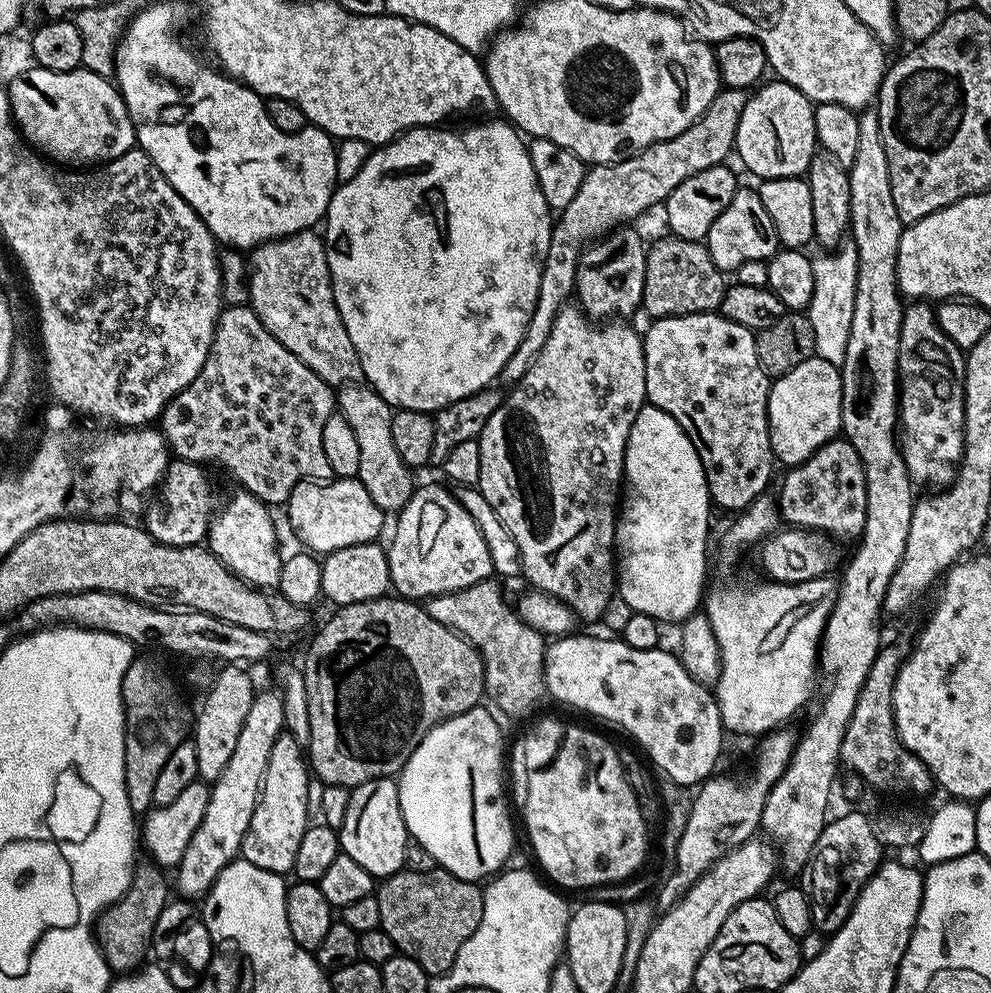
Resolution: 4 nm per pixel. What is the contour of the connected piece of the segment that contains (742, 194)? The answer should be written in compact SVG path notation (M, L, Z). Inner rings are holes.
M737 187L734 198L730 198L730 206L714 218L706 243L710 258L714 258L714 266L725 274L734 274L746 262L767 262L778 251L778 241L774 222L770 222L770 214L766 214L766 206L762 206L759 191Z

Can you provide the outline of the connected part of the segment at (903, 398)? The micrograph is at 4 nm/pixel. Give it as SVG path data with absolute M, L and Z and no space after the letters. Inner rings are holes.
M912 302L905 307L898 338L898 382L900 415L898 439L900 453L908 467L908 476L917 489L943 490L956 480L956 470L964 456L964 362L965 353L942 330L936 321L936 310L928 302Z

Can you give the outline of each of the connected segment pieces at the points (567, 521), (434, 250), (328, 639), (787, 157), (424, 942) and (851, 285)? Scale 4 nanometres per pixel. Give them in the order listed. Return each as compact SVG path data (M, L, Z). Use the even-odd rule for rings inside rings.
M566 306L558 314L558 318L554 318L554 330L550 330L550 338L546 338L546 346L542 346L542 350L538 354L538 358L534 358L534 362L530 366L530 370L526 370L526 374L521 378L518 383L511 385L510 391L512 392L503 397L502 402L498 406L498 410L494 410L494 414L490 414L490 422L486 422L486 426L480 435L480 449L482 450L482 474L480 475L479 490L486 498L486 502L490 502L490 506L494 506L494 512L501 520L503 526L506 528L510 537L514 538L514 542L518 546L518 554L521 560L521 573L523 579L528 579L533 589L537 592L545 592L554 598L558 598L562 602L566 602L566 606L570 606L570 610L581 621L596 620L608 608L608 603L611 602L612 596L617 595L618 592L618 568L614 563L614 549L617 547L618 541L616 538L616 522L618 519L618 501L622 496L622 481L624 479L624 455L626 454L626 446L630 438L630 426L634 426L634 418L638 418L638 414L644 409L646 403L646 358L644 357L644 341L641 333L635 332L631 328L631 323L628 322L597 322L584 315L584 309L579 306Z
M500 120L470 129L464 140L456 132L447 132L444 126L409 128L396 139L377 147L362 170L358 170L354 178L343 181L332 193L328 214L322 224L322 239L332 275L334 302L338 306L342 326L346 326L346 334L350 334L350 342L354 342L354 350L358 350L364 380L393 409L434 414L438 409L450 406L450 402L458 402L458 398L466 398L489 387L499 377L502 366L506 366L510 354L518 350L518 342L522 342L526 334L530 314L534 314L538 286L542 282L542 270L550 250L554 216L546 198L542 198L542 190L530 162L528 144L511 123Z
M385 594L379 600L345 604L337 607L335 611L336 613L321 626L320 633L313 638L312 645L309 646L308 653L304 656L304 664L302 663L306 698L310 706L310 738L306 745L306 759L315 779L317 776L324 784L337 784L353 789L383 776L395 777L404 769L404 764L410 758L410 754L414 754L422 738L426 738L426 734L430 734L434 726L477 707L483 701L480 699L485 699L486 696L484 663L480 657L480 651L465 636L460 636L454 630L442 626L442 622L434 622L434 618L430 618L427 607L421 606L415 600L405 600L392 594Z
M779 78L773 81L773 84L761 83L749 95L746 110L742 110L742 118L738 118L734 152L737 157L740 155L745 170L753 172L760 180L803 177L818 151L814 126L816 110L806 94Z
M439 866L434 870L426 870L425 872L401 870L395 872L393 876L385 876L379 881L374 894L378 898L378 911L382 913L379 928L386 934L390 934L390 942L394 942L399 955L414 958L414 962L418 962L418 966L422 966L422 970L426 970L429 977L440 976L442 973L448 972L450 966L454 966L454 958L458 958L458 950L462 950L462 945L465 944L466 938L470 938L470 934L474 934L474 930L478 930L478 922L482 922L482 910L484 909L483 887L479 883L458 878L453 872L447 872L447 870Z
M841 246L829 251L824 256L816 256L813 259L814 266L814 298L810 298L810 306L806 309L806 315L810 326L814 326L814 346L816 355L827 362L840 365L846 358L846 342L850 342L850 322L854 322L854 294L858 286L858 258L856 250L851 246Z

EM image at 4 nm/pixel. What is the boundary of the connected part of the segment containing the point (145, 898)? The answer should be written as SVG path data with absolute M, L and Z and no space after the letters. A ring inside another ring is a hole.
M151 859L137 863L132 869L132 880L122 894L120 900L115 900L100 913L95 925L94 935L100 952L104 956L109 969L116 974L127 974L137 971L150 956L150 945L154 934L154 922L158 922L158 914L170 902L170 880L165 869Z

